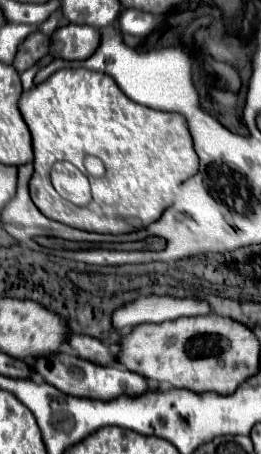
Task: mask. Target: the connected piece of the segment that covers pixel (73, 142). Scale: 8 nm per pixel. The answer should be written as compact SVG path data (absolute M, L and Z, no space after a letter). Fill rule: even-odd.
M82 67L56 71L42 85L30 89L28 93L22 93L20 113L30 127L32 145L34 145L34 175L30 181L32 201L46 217L66 223L70 227L82 231L96 231L96 233L132 233L144 229L150 223L158 221L168 207L172 207L174 187L182 185L186 179L198 173L200 161L194 151L194 143L186 119L180 113L156 111L134 103L120 91L116 81L106 73L98 73ZM88 153L104 163L106 175L100 179L94 177L90 179L92 203L86 207L76 207L74 203L62 199L56 193L56 189L50 183L50 169L56 161L70 161L78 169L84 169L84 157Z

